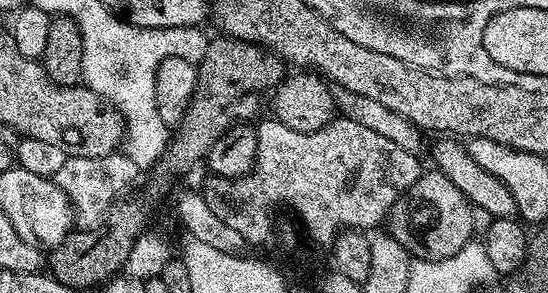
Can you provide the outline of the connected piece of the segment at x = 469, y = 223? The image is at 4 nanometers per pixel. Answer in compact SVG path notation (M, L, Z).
M429 169L430 172L421 173L420 179L407 190L402 197L392 206L390 211L390 233L393 238L398 239L409 252L417 259L440 259L454 257L459 249L467 242L473 241L472 229L476 226L474 207L458 187L449 180L441 170Z

